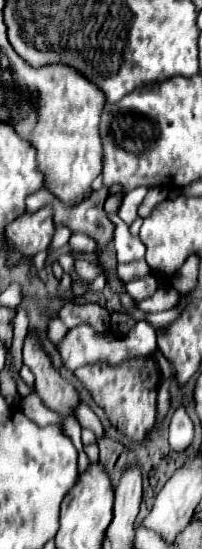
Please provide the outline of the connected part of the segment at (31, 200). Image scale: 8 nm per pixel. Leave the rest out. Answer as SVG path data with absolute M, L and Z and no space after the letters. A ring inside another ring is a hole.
M103 187L93 191L79 206L67 208L63 202L59 202L55 196L47 190L41 189L31 194L26 199L26 211L35 212L40 205L53 206L53 220L55 226L67 226L73 232L83 232L91 236L97 242L97 254L103 246L107 246L113 240L115 224L105 214L104 203L109 196L109 188ZM36 202L41 204L37 204Z

